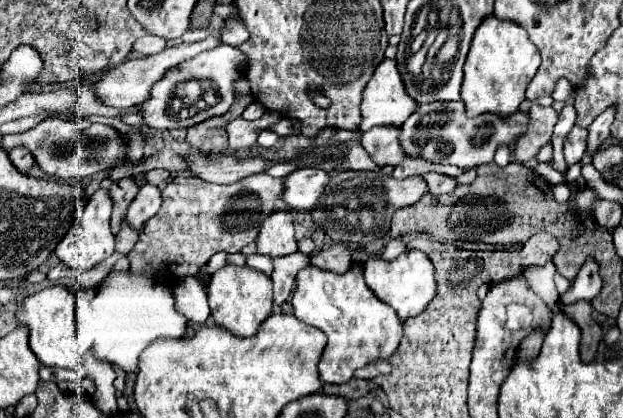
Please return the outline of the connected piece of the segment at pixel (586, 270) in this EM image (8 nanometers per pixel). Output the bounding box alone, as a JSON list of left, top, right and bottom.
[559,258,603,306]

